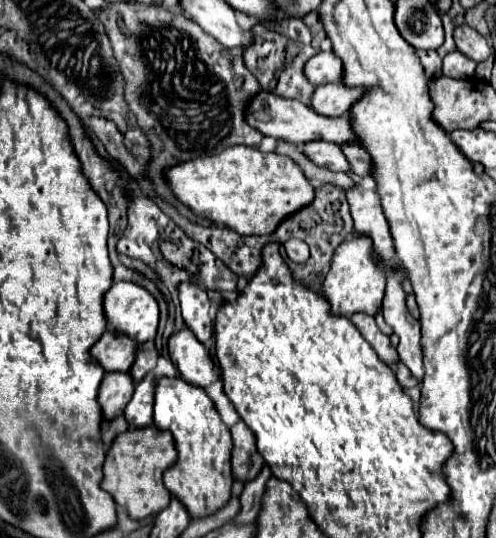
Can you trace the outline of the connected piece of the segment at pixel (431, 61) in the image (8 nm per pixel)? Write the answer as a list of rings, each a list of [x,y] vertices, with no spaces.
[[[415,51],[423,69],[425,69],[425,75],[435,79],[441,75],[441,57],[437,55],[437,51]]]

